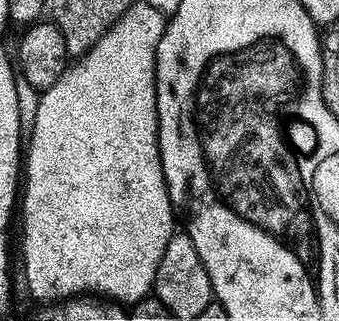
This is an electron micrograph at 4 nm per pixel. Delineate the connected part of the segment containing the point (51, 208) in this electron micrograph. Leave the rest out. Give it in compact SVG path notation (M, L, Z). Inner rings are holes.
M114 23L84 55L78 56L68 66L61 77L57 77L57 81L48 91L40 94L37 117L29 124L29 138L25 143L25 186L21 191L21 215L22 211L23 269L27 273L27 287L31 290L33 298L47 299L43 301L61 301L76 293L86 292L83 291L86 287L93 287L97 291L105 291L110 300L118 301L123 305L134 305L140 299L146 299L152 294L157 265L161 265L165 245L169 245L171 236L177 231L175 227L177 212L171 206L171 198L167 192L167 178L159 156L155 59L151 51L123 49L121 25Z

